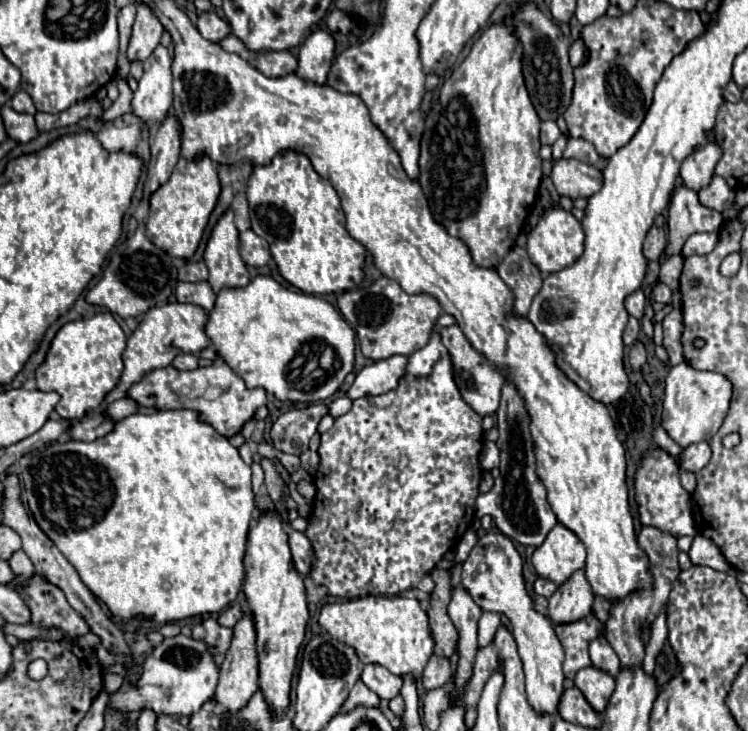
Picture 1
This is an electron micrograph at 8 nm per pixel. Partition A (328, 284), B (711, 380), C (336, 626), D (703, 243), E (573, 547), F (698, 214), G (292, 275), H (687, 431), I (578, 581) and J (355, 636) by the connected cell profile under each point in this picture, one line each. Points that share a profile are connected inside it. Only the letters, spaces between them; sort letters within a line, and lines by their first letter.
A G
B H
C J
D
E
F
I

